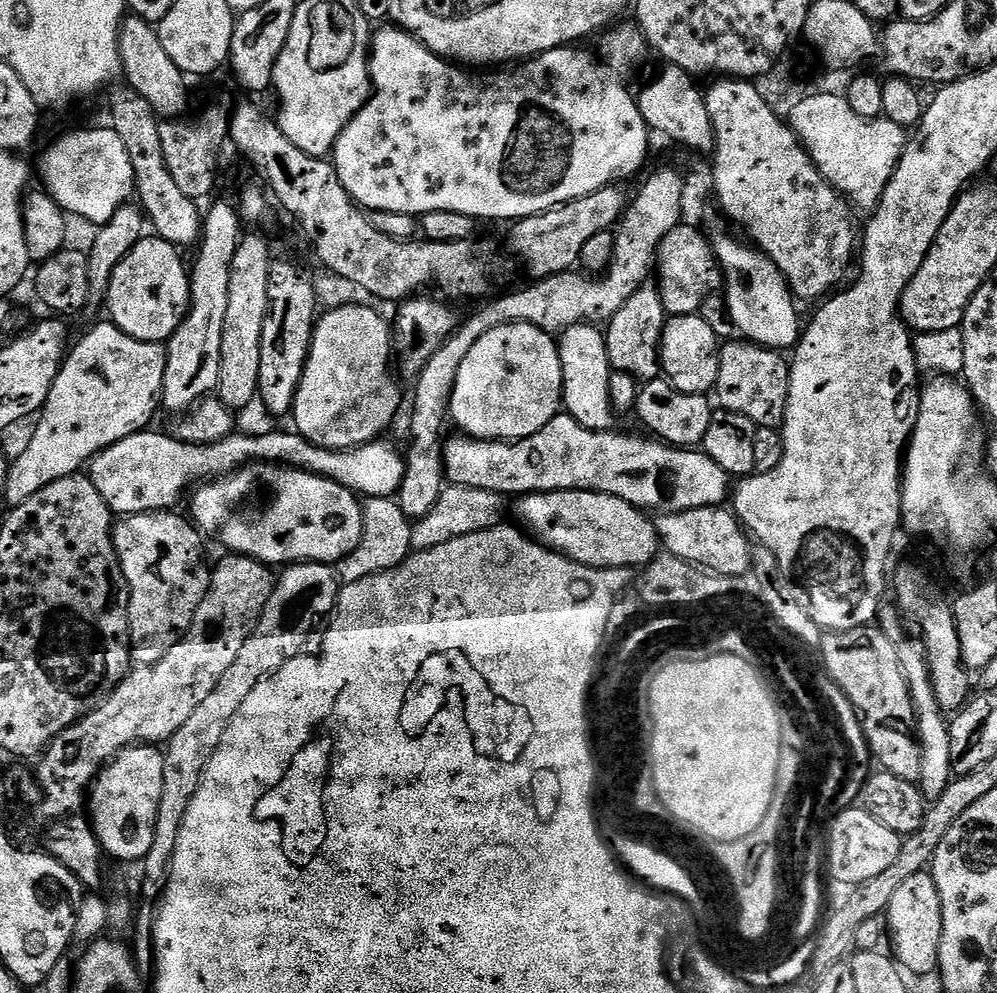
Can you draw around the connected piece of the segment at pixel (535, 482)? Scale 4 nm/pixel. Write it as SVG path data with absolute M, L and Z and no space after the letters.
M557 414L550 422L546 422L546 426L542 426L542 430L538 430L534 434L530 434L521 440L474 440L470 436L455 434L456 436L448 436L447 439L443 441L444 474L449 485L492 491L503 498L510 498L510 496L512 496L511 498L519 498L521 496L527 496L530 492L597 492L598 494L610 494L614 498L622 498L641 510L653 508L656 514L685 512L686 510L694 510L695 508L714 508L723 505L725 501L729 499L730 484L728 488L728 483L730 483L730 477L728 472L722 470L722 466L718 466L718 462L714 462L714 458L710 458L703 450L677 448L655 438L649 438L647 435L644 435L645 437L627 436L626 433L620 431L621 430L609 430L606 432L595 432L594 430L586 430L586 426L582 426L574 417L567 414Z

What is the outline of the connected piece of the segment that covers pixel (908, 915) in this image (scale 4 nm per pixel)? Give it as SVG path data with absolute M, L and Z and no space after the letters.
M931 871L913 874L890 898L886 913L886 932L892 935L895 959L914 974L928 975L938 968L938 950L942 942L942 902Z

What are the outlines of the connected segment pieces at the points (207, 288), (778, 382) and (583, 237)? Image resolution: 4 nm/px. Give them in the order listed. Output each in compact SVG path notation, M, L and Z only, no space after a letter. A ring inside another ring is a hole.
M220 200L209 212L202 216L202 227L198 247L195 249L196 261L190 264L191 302L183 322L174 330L174 334L166 342L166 378L164 379L163 407L169 408L172 414L183 414L193 408L201 400L211 397L218 386L218 373L222 370L222 326L226 323L226 309L230 303L230 270L234 266L234 254L242 239L242 217L239 207L228 200Z
M733 338L720 349L720 369L714 389L719 407L750 418L757 428L779 429L784 423L788 405L790 364L774 348L764 348L743 338ZM717 396L717 397L716 397Z
M609 186L581 200L572 200L557 208L539 212L537 216L515 221L511 225L512 233L508 236L508 244L506 240L507 251L519 258L522 264L524 259L529 274L536 280L556 276L559 272L573 271L580 264L580 255L586 242L590 242L594 234L602 234L619 225L624 210L630 203L629 197L624 197L622 189L620 186Z

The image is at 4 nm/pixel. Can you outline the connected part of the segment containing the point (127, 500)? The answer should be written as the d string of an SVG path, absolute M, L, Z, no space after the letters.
M289 430L289 432L260 432L257 436L233 434L222 438L222 442L213 444L184 444L167 431L152 431L135 432L130 434L130 438L122 438L122 442L114 442L114 446L99 452L87 465L86 475L94 482L94 490L102 494L106 506L113 514L126 517L139 512L167 512L177 507L175 504L183 498L184 491L186 491L186 496L193 486L211 481L213 478L226 476L253 462L282 464L290 468L300 468L303 472L312 472L315 476L338 482L360 498L395 497L404 478L405 457L401 450L399 452L394 445L387 444L387 439L384 438L374 440L371 444L359 444L356 448L323 448L317 444L311 444L299 432Z

